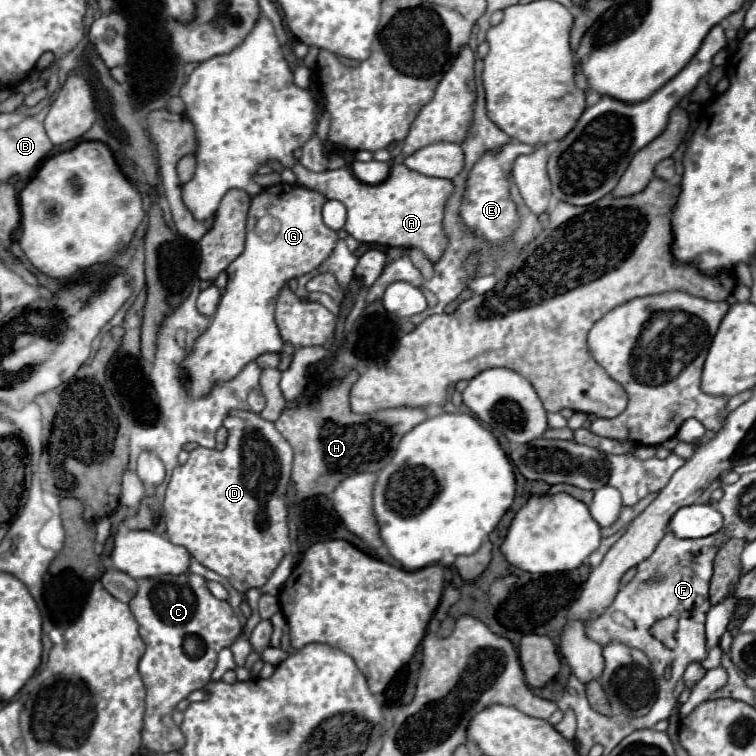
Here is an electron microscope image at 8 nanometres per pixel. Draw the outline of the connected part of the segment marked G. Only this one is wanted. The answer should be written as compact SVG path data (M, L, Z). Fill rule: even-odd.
M298 184L268 186L252 198L244 252L226 268L228 286L212 324L196 340L192 354L184 360L192 396L204 396L218 380L234 378L248 362L262 354L282 352L284 342L274 322L278 294L290 280L316 270L334 252L338 242L338 232L328 228L322 220L324 204L324 194ZM262 220L270 224L268 228L272 232L258 232L258 226L264 224Z

